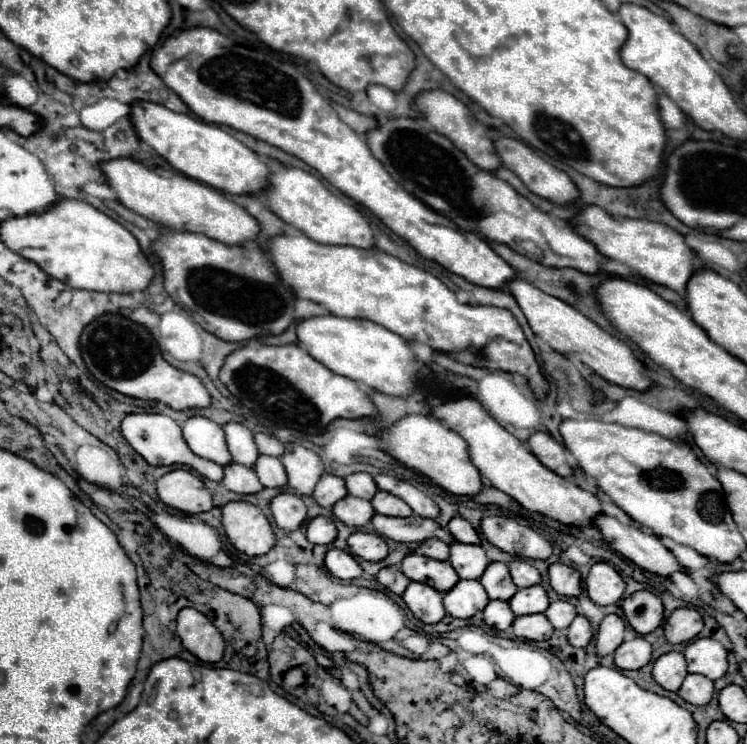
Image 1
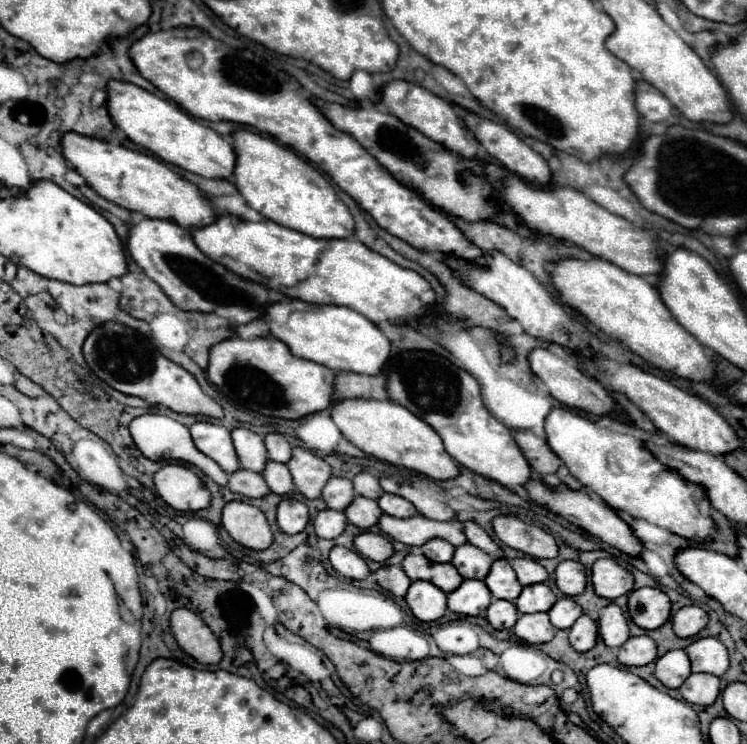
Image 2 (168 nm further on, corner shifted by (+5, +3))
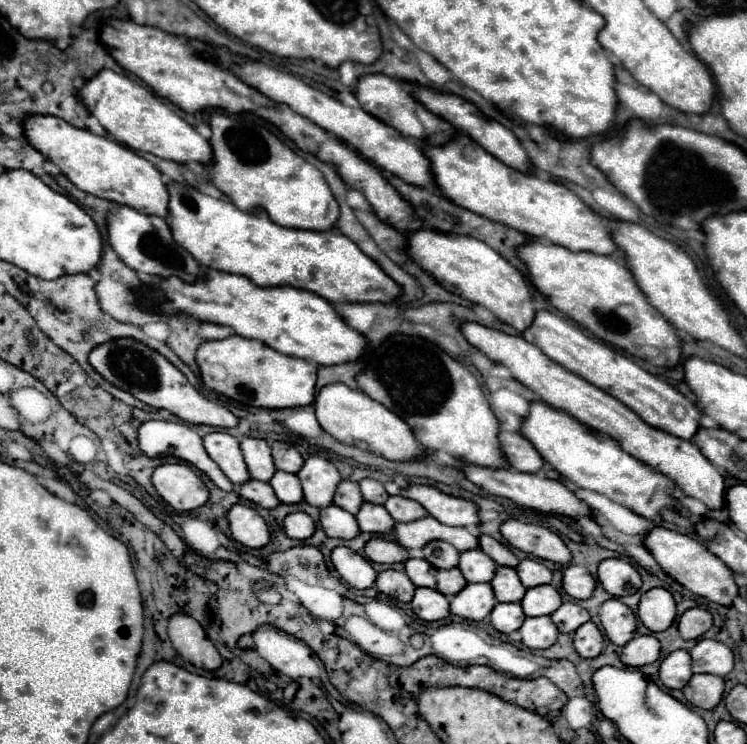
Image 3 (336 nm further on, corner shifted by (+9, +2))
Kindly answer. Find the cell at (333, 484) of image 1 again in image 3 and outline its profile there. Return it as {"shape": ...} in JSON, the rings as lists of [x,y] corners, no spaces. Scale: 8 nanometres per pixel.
{"shape":[[[343,480],[339,486],[337,486],[337,492],[333,496],[333,504],[351,512],[351,514],[357,514],[359,506],[363,504],[363,496],[359,492],[359,484],[357,482],[351,482],[351,480]]]}

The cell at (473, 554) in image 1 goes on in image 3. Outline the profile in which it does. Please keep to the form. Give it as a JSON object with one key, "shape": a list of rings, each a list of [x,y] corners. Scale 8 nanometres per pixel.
{"shape":[[[473,548],[473,550],[461,552],[457,568],[461,570],[467,582],[491,582],[497,564],[479,548]]]}

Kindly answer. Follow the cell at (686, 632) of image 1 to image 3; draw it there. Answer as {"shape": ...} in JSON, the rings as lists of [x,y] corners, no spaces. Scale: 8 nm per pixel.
{"shape":[[[689,608],[677,618],[677,628],[681,638],[693,640],[705,634],[713,624],[713,616],[705,608]]]}

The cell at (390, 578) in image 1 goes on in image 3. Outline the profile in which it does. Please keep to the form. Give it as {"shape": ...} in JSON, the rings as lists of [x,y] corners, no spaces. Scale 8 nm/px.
{"shape":[[[383,570],[375,580],[375,588],[399,602],[411,602],[415,592],[415,584],[403,570]]]}

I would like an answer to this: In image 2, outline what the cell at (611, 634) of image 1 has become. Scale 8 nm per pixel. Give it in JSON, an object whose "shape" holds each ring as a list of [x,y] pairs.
{"shape":[[[609,603],[599,619],[599,635],[607,647],[617,649],[629,639],[629,625],[623,609],[615,603]]]}

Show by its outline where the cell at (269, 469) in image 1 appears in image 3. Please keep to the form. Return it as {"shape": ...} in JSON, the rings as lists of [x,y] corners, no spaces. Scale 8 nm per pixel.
{"shape":[[[277,470],[277,472],[273,474],[273,478],[269,480],[269,484],[271,484],[271,488],[275,490],[279,502],[283,502],[283,504],[297,504],[297,502],[303,500],[301,482],[297,480],[295,474]]]}

